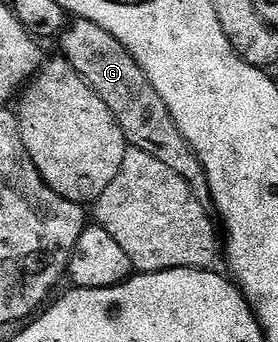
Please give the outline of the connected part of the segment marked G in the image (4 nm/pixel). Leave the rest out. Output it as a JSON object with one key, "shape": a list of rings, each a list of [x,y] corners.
{"shape":[[[77,18],[62,31],[59,43],[60,55],[85,79],[87,86],[91,86],[91,90],[95,90],[95,94],[107,102],[107,110],[111,110],[115,122],[119,122],[123,130],[126,145],[143,150],[143,154],[151,154],[151,158],[159,158],[163,166],[175,170],[179,178],[188,182],[201,204],[208,205],[209,183],[199,158],[191,150],[187,138],[183,138],[179,126],[175,126],[175,118],[171,118],[167,102],[159,98],[159,90],[151,86],[147,74],[143,74],[139,62],[135,62],[119,38],[103,30],[103,26],[95,26],[95,22]]]}

